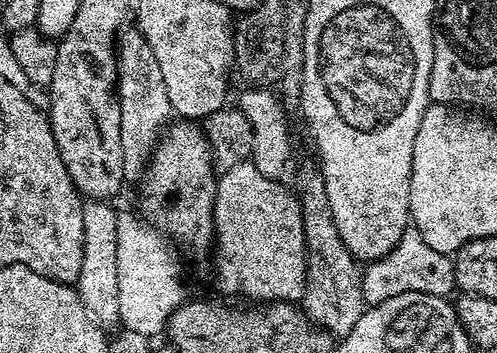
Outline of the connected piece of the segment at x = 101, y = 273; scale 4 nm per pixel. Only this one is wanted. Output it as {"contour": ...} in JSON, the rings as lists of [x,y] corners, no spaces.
{"contour":[[[90,200],[82,207],[84,216],[84,264],[80,268],[80,276],[76,283],[76,289],[80,300],[87,312],[94,317],[94,321],[103,328],[117,327],[120,323],[120,304],[118,302],[116,285],[116,216],[118,210],[110,207],[106,200]]]}

